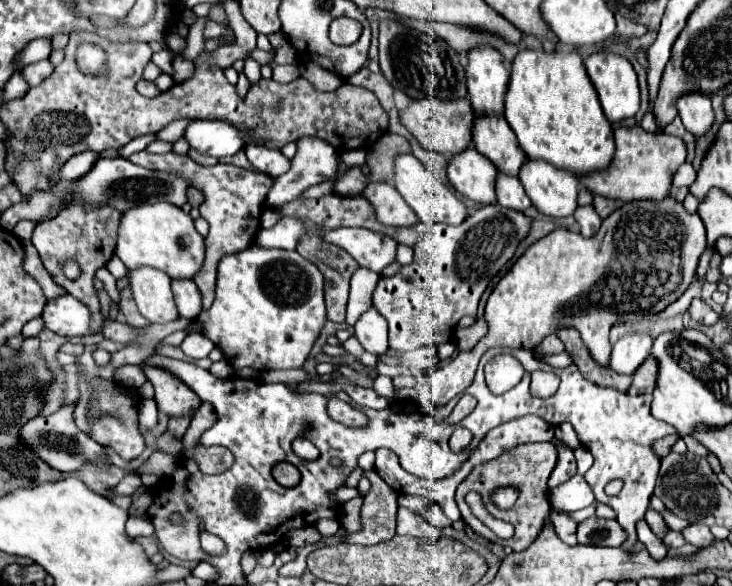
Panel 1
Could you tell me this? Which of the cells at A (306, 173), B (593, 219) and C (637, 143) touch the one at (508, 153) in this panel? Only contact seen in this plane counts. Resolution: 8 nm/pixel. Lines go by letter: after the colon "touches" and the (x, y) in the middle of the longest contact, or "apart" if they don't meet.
A: apart
B: apart
C: apart

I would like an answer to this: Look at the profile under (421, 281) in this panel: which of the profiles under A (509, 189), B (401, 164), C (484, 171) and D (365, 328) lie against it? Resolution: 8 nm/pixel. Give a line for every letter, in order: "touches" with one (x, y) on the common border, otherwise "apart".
A: touches (509, 208)
B: touches (448, 223)
C: touches (486, 204)
D: touches (386, 322)

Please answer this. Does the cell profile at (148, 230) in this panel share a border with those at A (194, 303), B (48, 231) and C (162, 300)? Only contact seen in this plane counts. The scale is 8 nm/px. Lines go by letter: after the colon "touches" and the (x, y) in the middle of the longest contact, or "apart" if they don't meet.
A: touches (181, 278)
B: touches (116, 233)
C: touches (152, 267)

